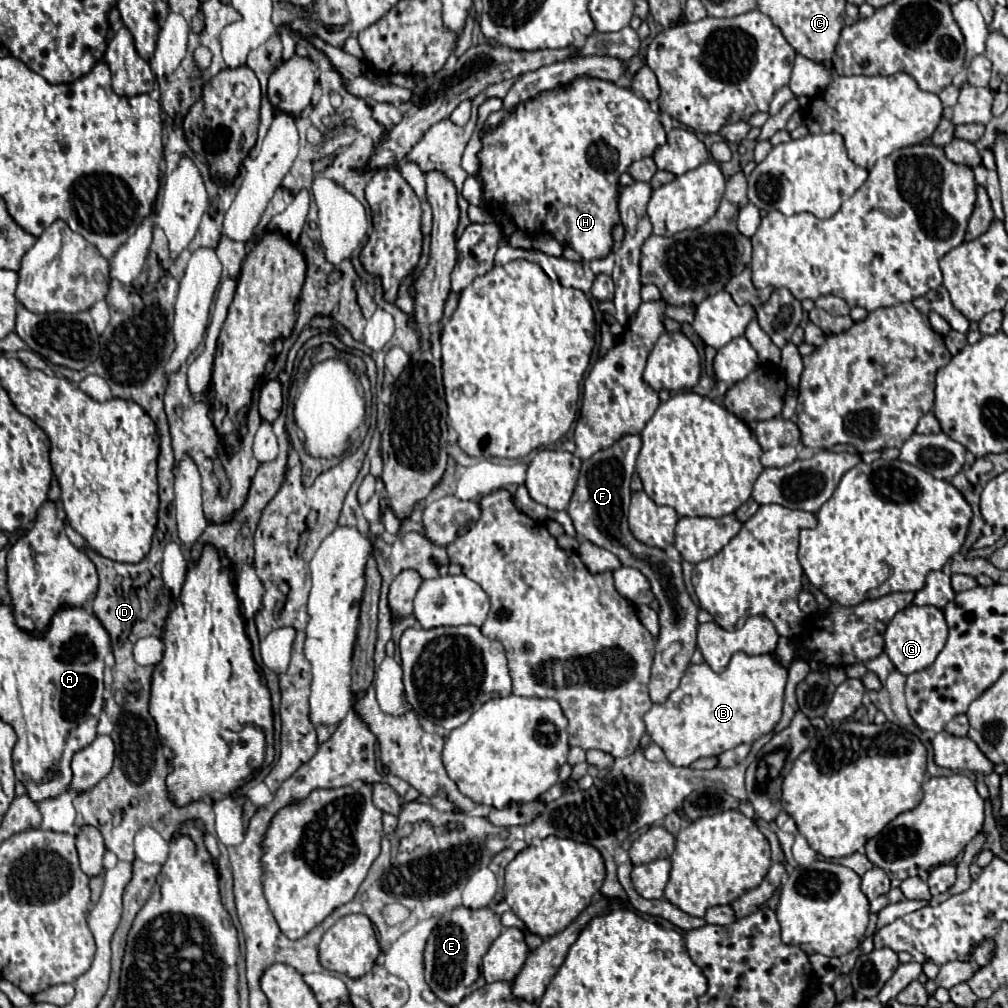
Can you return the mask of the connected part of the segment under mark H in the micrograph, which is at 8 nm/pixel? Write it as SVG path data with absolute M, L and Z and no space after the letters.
M578 76L566 86L540 92L532 100L520 102L498 126L484 132L478 152L478 180L482 182L486 210L494 214L490 206L498 206L500 212L504 210L514 220L518 230L530 236L550 234L560 244L576 250L584 262L606 258L612 248L612 228L620 224L618 178L632 162L652 156L664 140L666 134L660 124L660 114L644 98L614 82Z

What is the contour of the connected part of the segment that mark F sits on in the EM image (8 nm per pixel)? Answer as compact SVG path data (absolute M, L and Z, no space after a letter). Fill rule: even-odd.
M626 434L620 440L616 440L610 448L596 452L588 460L582 460L580 478L578 478L576 490L572 494L568 514L574 522L578 536L610 550L612 554L616 554L620 558L620 562L624 566L638 568L652 582L652 592L656 594L656 600L660 602L660 614L658 614L660 616L660 636L656 640L656 658L652 664L652 680L648 684L648 692L650 692L650 698L654 704L662 704L670 696L670 692L674 692L678 688L680 678L684 676L684 672L690 664L690 656L696 650L698 608L686 592L680 562L670 560L666 556L666 552L660 548L652 548L652 546L638 542L628 528L626 516L628 516L628 504L630 504L630 478L634 474L638 452L640 452L640 436ZM676 640L682 640L682 644L684 644L682 654L674 660L672 666L664 666L660 654Z

